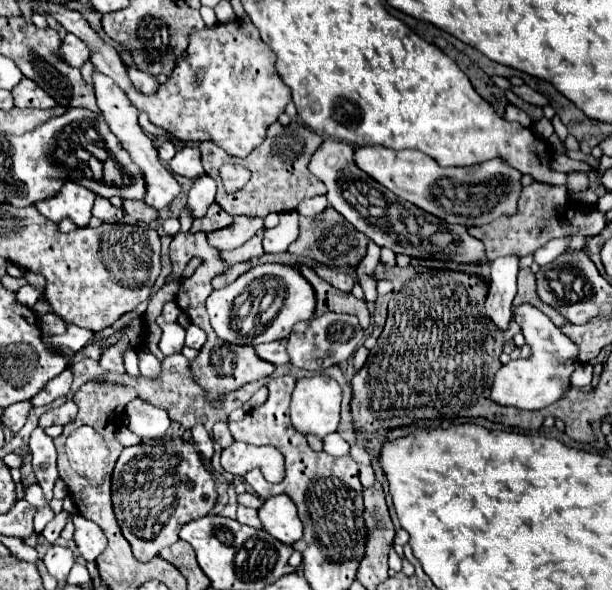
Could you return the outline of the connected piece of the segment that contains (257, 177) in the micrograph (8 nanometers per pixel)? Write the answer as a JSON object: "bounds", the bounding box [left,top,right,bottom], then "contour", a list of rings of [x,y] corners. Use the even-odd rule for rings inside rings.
{"bounds":[199,123,325,217],"contour":[[[273,123],[267,131],[265,141],[245,159],[227,155],[219,145],[203,141],[199,145],[201,149],[201,159],[203,159],[203,167],[205,173],[211,175],[217,181],[217,197],[215,201],[229,213],[229,215],[257,215],[257,217],[267,217],[269,213],[283,213],[283,211],[295,211],[295,207],[303,201],[303,199],[311,199],[317,195],[325,195],[325,185],[321,181],[317,181],[315,175],[309,173],[307,163],[311,161],[311,155],[319,149],[319,145],[323,143],[323,139],[309,131],[305,125],[299,123],[291,123],[291,125],[281,125],[281,123]],[[225,163],[235,163],[235,165],[243,165],[247,169],[251,169],[251,179],[249,183],[235,191],[235,193],[227,193],[223,187],[223,181],[219,177],[219,167]]]}

